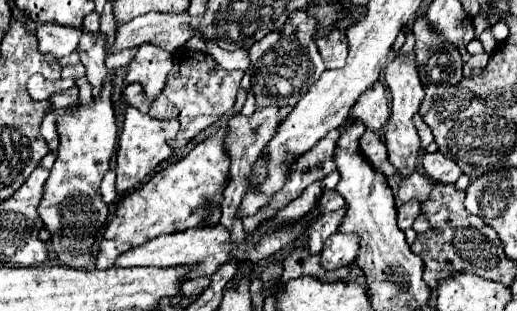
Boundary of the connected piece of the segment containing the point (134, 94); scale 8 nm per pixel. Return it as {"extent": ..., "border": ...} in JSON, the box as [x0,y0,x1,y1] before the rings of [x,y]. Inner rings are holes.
{"extent":[120,84,150,114],"border":[[[128,84],[128,86],[124,88],[124,94],[122,94],[122,98],[120,98],[120,108],[124,108],[126,104],[138,108],[142,114],[148,112],[150,100],[144,96],[140,84]]]}

